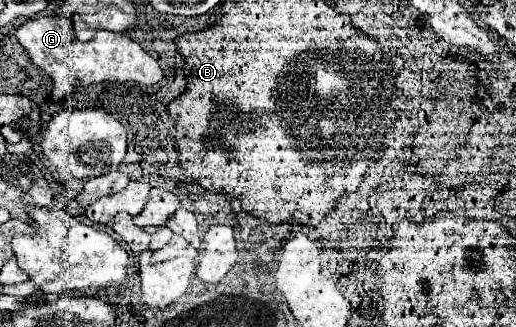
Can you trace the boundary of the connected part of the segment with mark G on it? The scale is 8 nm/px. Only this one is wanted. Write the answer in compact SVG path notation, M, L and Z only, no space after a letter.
M43 16L27 20L19 28L19 44L29 52L31 60L47 72L55 84L69 86L89 86L97 82L145 82L157 84L163 78L159 62L145 52L135 40L127 34L97 32L89 42L79 42L73 36L73 24L67 16Z

